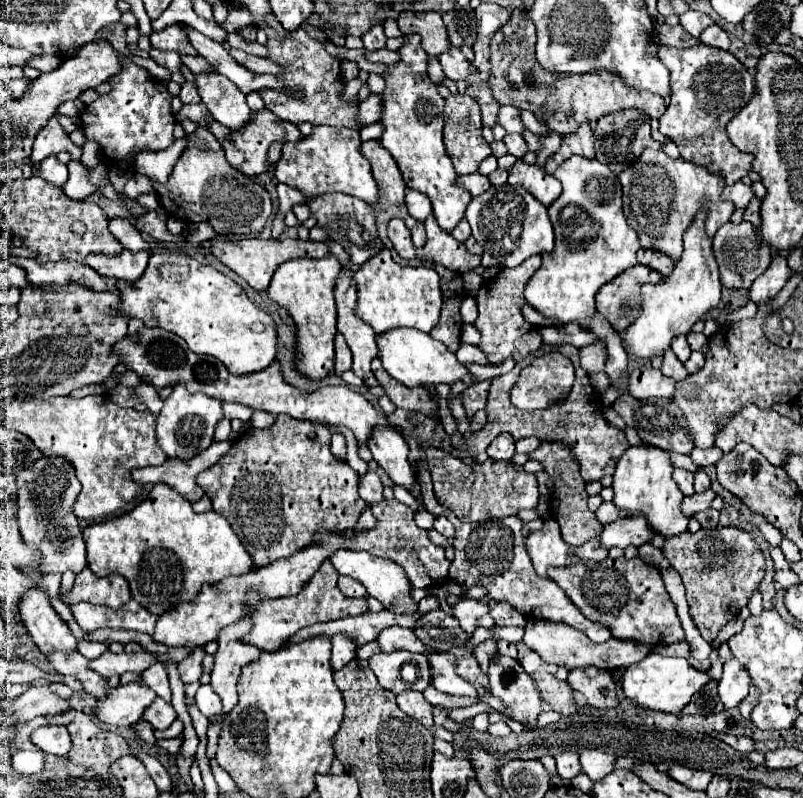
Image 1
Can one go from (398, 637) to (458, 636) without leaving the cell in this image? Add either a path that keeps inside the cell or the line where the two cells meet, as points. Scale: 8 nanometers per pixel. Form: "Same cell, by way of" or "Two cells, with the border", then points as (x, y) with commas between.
Two cells, with the border (414, 631), (414, 634), (416, 634), (416, 636), (424, 644), (426, 644), (426, 646), (430, 646), (430, 648), (433, 648), (438, 652)

